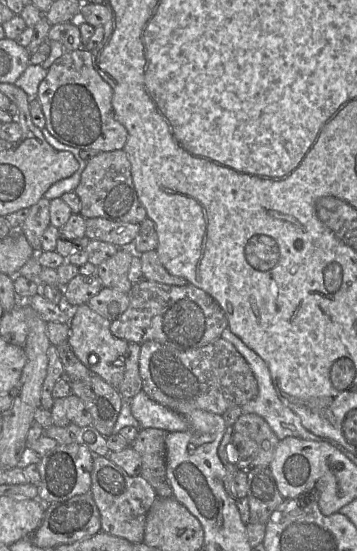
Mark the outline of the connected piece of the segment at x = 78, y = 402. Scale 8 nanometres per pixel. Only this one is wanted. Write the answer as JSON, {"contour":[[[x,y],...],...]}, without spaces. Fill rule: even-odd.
{"contour":[[[72,393],[66,397],[54,399],[50,411],[55,426],[65,427],[76,424],[84,427],[92,425],[92,416],[84,402]]]}

